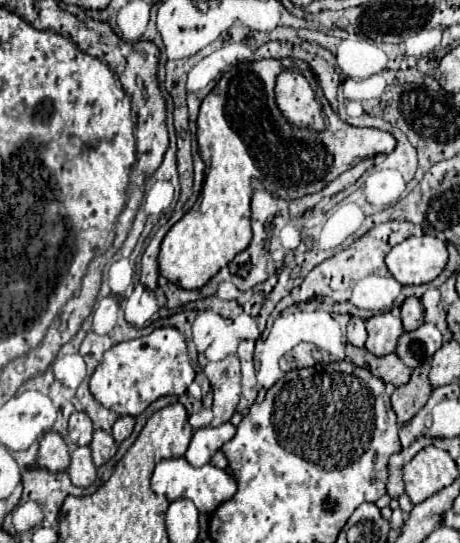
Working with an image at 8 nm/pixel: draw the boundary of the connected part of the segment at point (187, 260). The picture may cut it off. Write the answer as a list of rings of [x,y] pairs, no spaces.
[[[263,58],[255,62],[241,62],[227,70],[217,86],[205,96],[199,118],[197,118],[197,142],[203,162],[205,162],[205,180],[201,194],[193,208],[165,234],[159,252],[159,272],[169,282],[193,290],[207,284],[221,268],[225,268],[239,252],[243,252],[251,242],[251,194],[253,194],[253,180],[261,180],[261,184],[275,192],[277,198],[283,200],[297,200],[301,196],[319,192],[331,180],[335,180],[345,170],[359,164],[363,158],[373,158],[377,154],[391,154],[395,150],[395,138],[377,128],[355,128],[345,124],[335,112],[329,114],[329,126],[323,132],[309,132],[293,128],[275,106],[275,80],[283,70],[299,70],[305,76],[313,76],[307,64],[297,66],[295,60],[275,60]]]

